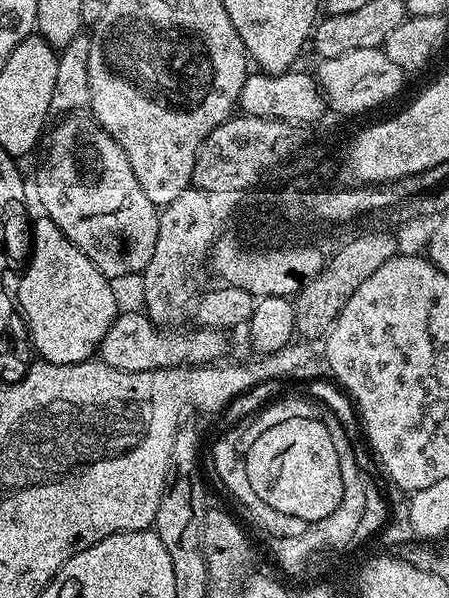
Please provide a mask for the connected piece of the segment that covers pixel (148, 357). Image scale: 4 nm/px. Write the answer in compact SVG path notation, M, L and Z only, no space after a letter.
M118 312L112 327L101 340L100 360L106 365L114 365L119 371L151 371L152 369L172 369L174 367L201 367L213 363L216 357L225 353L224 332L216 329L194 328L194 333L177 333L173 327L158 327L144 312Z

